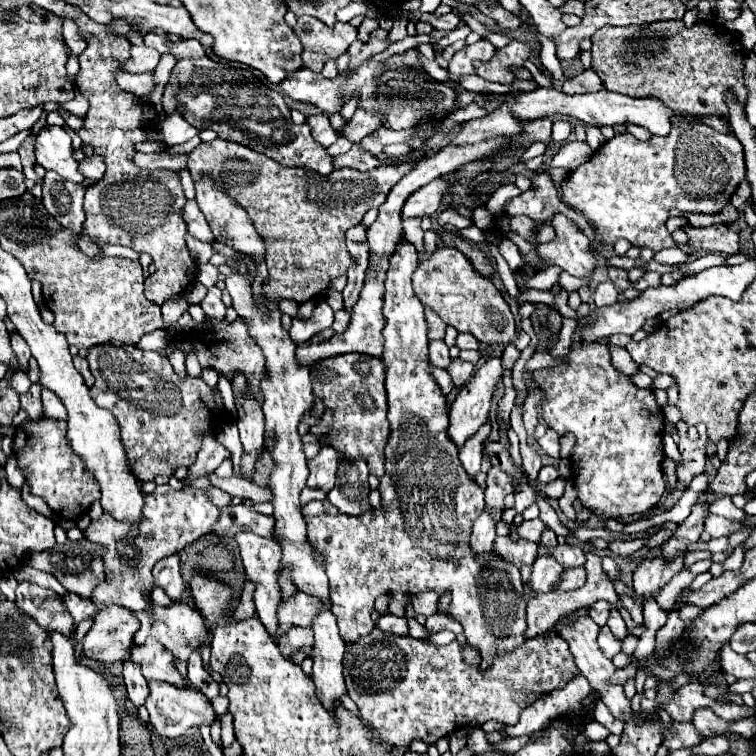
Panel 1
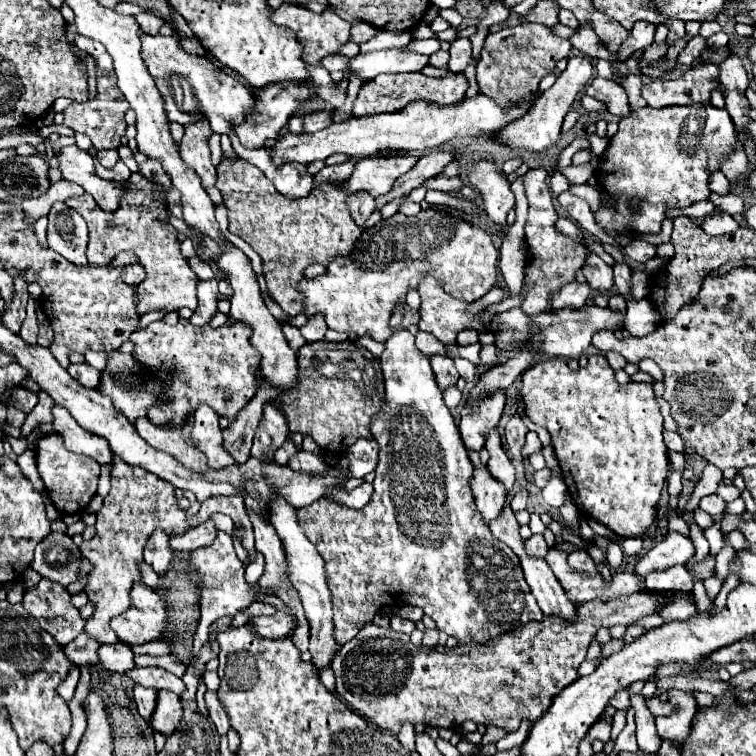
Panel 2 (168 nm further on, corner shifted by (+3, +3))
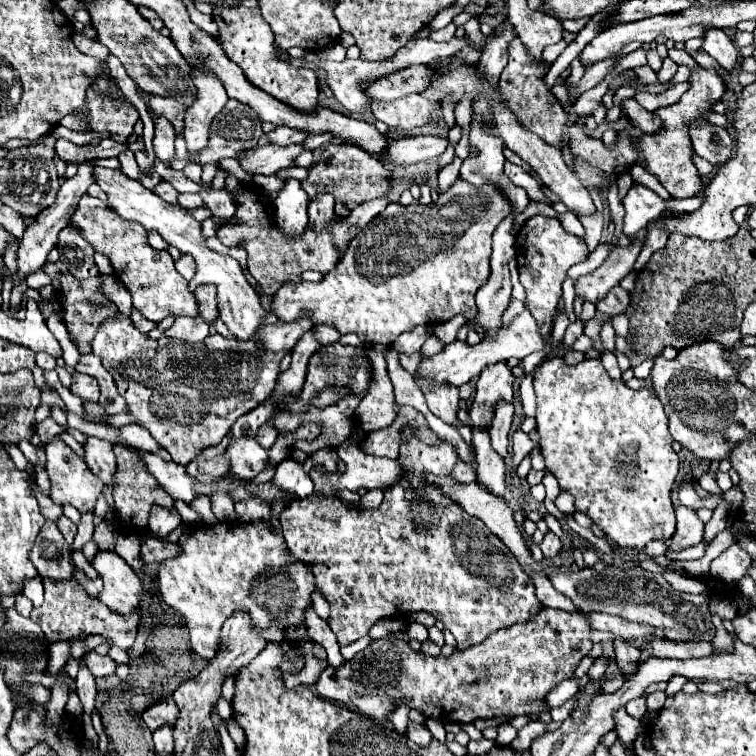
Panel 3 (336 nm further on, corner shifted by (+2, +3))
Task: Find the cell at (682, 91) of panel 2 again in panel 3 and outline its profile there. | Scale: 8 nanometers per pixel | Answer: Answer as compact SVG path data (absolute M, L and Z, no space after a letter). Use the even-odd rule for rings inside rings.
M648 65L635 67L633 70L639 80L645 84L658 82L656 73Z

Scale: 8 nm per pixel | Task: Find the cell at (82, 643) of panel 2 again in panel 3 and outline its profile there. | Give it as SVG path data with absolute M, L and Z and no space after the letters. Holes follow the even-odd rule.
M69 641L51 643L51 647L49 647L49 669L45 669L45 673L49 673L49 675L57 675L59 673L59 669L69 659L69 647L71 647Z

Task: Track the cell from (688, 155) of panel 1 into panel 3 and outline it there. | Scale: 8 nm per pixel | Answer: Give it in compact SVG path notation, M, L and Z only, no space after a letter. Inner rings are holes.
M699 67L697 71L691 71L689 77L689 89L681 95L681 99L669 107L661 107L655 111L657 117L663 121L663 129L657 131L655 135L645 135L643 139L637 141L637 149L641 153L641 159L645 161L645 169L655 175L661 185L671 193L675 199L683 197L695 197L701 191L701 179L699 173L691 161L693 155L693 145L689 139L689 129L687 123L693 119L699 119L703 113L711 111L711 105L719 101L719 97L725 93L725 83L717 75L715 69L703 69Z

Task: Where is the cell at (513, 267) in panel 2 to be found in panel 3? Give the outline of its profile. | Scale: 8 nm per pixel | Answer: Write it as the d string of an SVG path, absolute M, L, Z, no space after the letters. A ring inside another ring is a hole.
M511 299L511 303L509 303L509 307L507 307L507 311L503 313L503 323L505 325L509 325L509 321L517 315L517 313L521 313L525 309L525 305L521 303L521 301L517 301L517 299Z

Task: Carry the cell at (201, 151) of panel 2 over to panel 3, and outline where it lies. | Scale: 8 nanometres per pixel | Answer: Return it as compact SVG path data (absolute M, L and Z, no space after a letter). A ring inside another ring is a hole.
M197 63L191 65L191 81L197 89L197 97L193 105L185 113L185 131L183 137L187 141L189 151L199 151L209 141L209 129L213 117L221 111L227 103L227 93L221 81L213 77L213 73L205 73L199 69Z

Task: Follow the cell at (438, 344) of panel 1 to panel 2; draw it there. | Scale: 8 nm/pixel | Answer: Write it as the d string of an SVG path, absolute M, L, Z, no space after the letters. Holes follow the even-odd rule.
M434 355L430 359L430 363L432 363L432 371L436 375L436 383L440 385L440 389L446 389L446 387L450 387L450 385L454 385L458 381L460 375L458 375L458 371L454 367L454 361L450 357Z

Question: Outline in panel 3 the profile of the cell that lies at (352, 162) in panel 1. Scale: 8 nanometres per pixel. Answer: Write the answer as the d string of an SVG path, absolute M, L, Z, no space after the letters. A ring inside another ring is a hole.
M319 195L317 199L313 199L311 203L309 203L309 225L311 225L311 229L325 229L323 225L325 223L331 223L333 221L333 217L335 217L335 213L333 213L333 205L335 205L335 201L333 201L333 195Z

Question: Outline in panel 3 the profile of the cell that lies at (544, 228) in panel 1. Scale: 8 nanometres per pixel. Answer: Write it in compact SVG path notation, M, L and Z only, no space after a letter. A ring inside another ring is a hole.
M535 215L525 221L517 235L517 267L519 281L527 291L527 309L541 325L541 333L551 333L553 329L553 313L557 313L557 305L561 299L561 283L565 281L567 269L575 263L587 259L587 245L581 237L567 233L559 219L549 219L543 215Z

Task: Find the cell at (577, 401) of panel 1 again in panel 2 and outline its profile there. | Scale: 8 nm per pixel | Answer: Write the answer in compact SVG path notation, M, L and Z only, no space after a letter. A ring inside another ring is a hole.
M596 353L596 355L588 357L588 367L578 369L578 371L572 371L568 367L566 360L558 357L545 359L534 364L528 371L524 371L524 375L522 375L522 391L520 393L522 393L524 405L526 405L526 417L532 423L536 423L536 425L550 431L554 453L556 453L556 459L560 461L560 469L562 469L568 493L570 493L574 505L580 509L580 513L584 517L592 517L592 519L608 525L620 537L642 537L642 535L646 535L646 529L652 525L652 519L654 519L656 503L658 503L660 493L662 493L662 489L666 485L666 479L668 479L668 449L666 449L666 445L662 441L662 429L664 429L662 427L662 415L660 415L660 407L656 403L656 395L654 395L652 385L650 383L626 383L626 385L620 385L614 379L614 371L608 365L604 353Z

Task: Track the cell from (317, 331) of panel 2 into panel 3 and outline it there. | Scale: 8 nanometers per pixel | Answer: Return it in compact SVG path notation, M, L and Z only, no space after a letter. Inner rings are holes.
M317 325L317 337L319 337L321 343L329 345L329 343L339 341L341 333L339 333L335 327L329 327L329 325Z

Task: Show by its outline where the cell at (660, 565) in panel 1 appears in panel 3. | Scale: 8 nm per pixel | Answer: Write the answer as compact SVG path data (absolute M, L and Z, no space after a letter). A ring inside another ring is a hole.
M677 507L675 513L677 513L677 531L667 541L669 549L671 551L681 551L685 547L693 547L693 545L701 543L705 523L699 519L697 511L693 511L689 507Z

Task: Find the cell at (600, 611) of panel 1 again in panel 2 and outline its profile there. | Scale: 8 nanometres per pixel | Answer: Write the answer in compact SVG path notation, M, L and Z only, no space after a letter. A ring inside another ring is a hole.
M634 593L632 597L614 597L612 601L588 601L578 605L578 621L572 625L572 633L564 633L564 625L558 617L544 617L542 621L532 621L528 625L520 625L518 629L494 637L484 645L456 645L442 647L414 647L406 633L396 633L392 629L376 627L368 623L360 629L360 633L342 645L338 655L332 661L332 671L336 675L336 693L344 697L344 701L366 721L374 723L380 729L388 729L396 735L402 729L402 723L422 723L430 727L446 727L458 729L464 721L474 721L478 725L494 725L512 733L520 727L522 719L536 721L544 715L544 709L552 703L552 697L578 679L578 667L586 659L586 651L590 641L594 639L600 627L614 625L632 625L634 621L656 613L660 609L662 597L668 593Z

